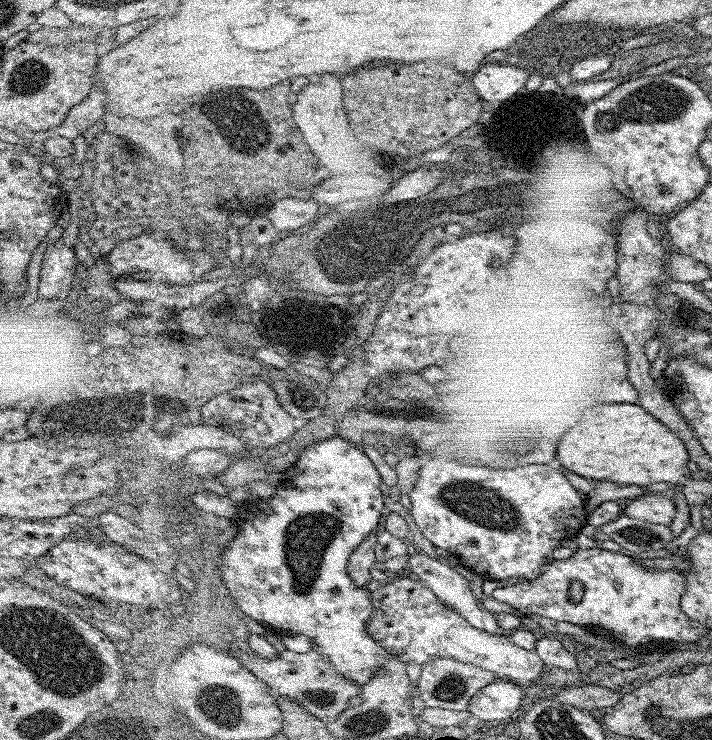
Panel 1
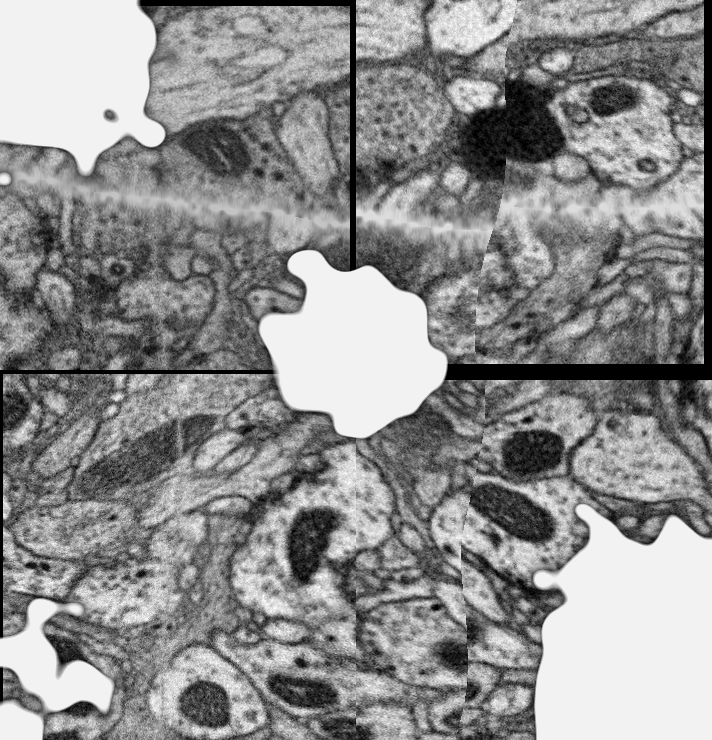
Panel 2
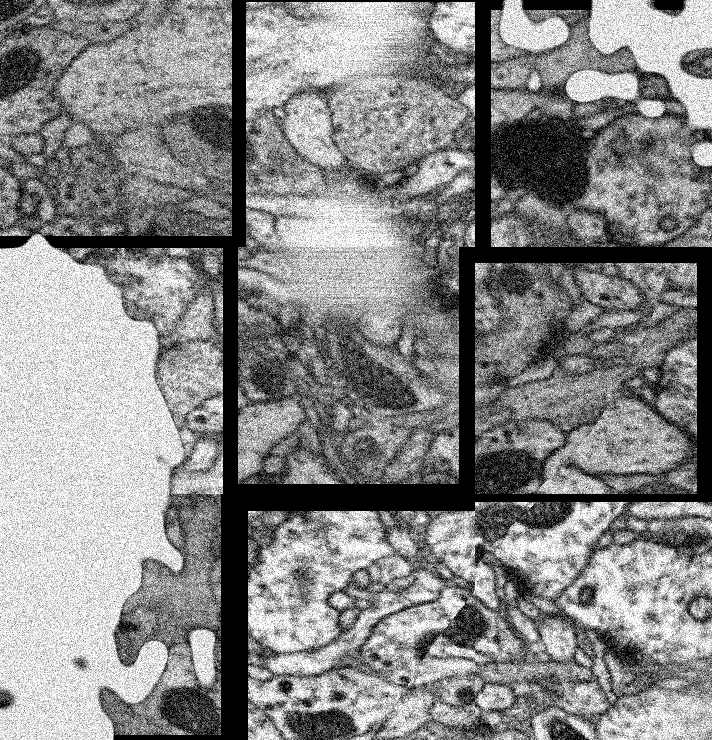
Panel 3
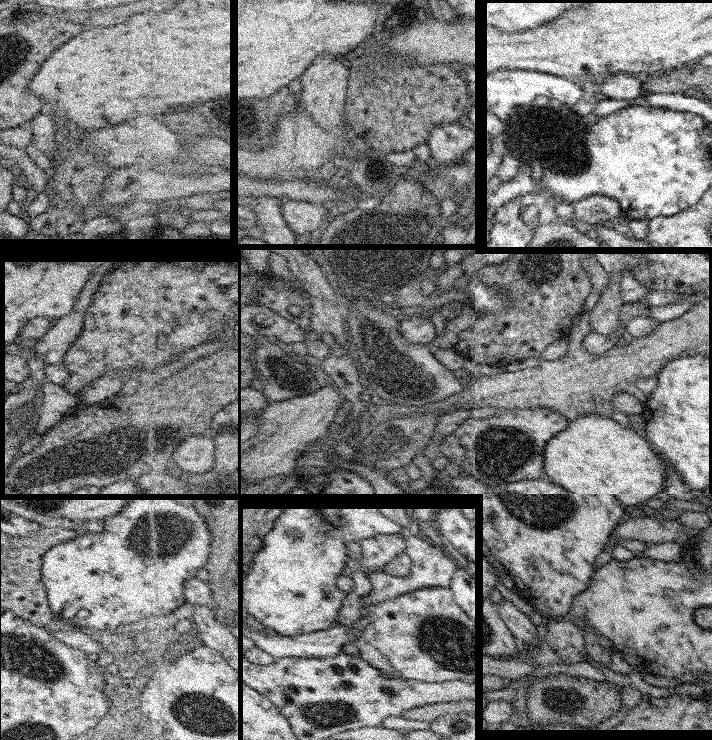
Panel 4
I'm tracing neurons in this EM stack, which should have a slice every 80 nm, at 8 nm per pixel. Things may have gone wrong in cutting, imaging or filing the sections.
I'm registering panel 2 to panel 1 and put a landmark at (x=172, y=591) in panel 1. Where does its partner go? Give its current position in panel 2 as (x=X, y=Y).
(x=177, y=603)

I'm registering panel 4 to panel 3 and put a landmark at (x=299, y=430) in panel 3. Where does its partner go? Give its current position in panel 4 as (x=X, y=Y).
(x=324, y=426)

